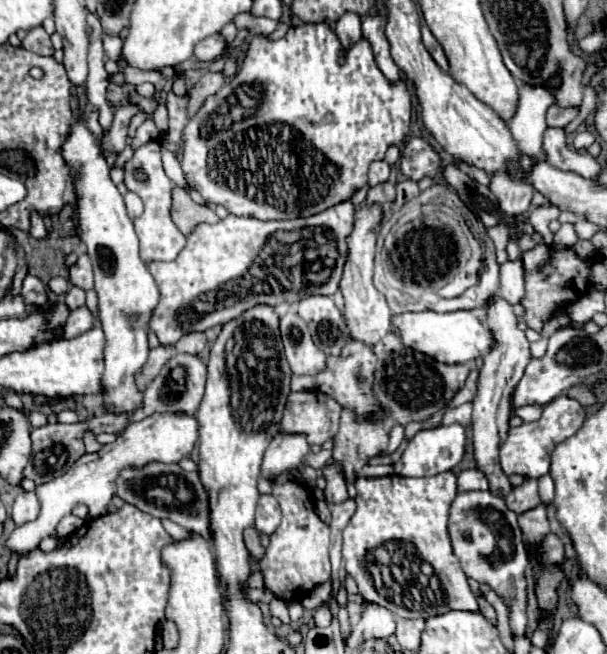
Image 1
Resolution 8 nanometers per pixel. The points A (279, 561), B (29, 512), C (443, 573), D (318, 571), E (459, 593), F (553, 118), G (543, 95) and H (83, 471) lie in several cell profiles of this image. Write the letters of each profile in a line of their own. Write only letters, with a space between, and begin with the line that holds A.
A D
B
C E
F
G
H

